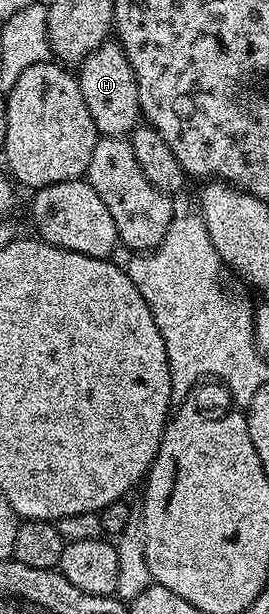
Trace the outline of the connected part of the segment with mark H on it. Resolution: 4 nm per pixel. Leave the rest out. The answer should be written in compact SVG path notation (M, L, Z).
M104 43L92 51L78 66L77 80L81 87L81 99L85 99L85 107L89 107L96 134L126 138L140 124L137 83L127 56L118 43Z

